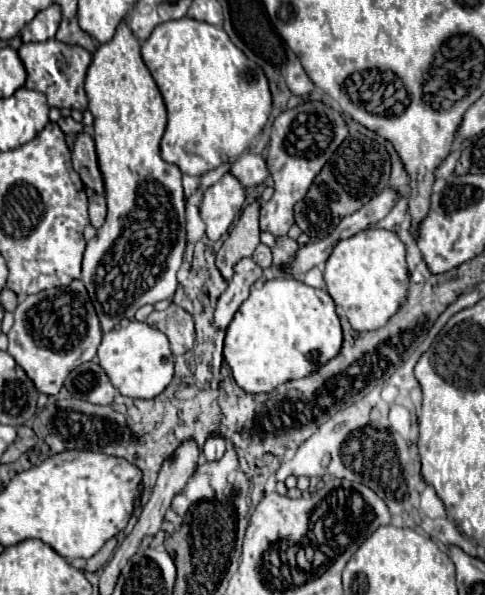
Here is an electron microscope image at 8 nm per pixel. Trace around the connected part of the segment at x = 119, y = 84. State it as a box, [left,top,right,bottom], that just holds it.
[82,21,186,333]

